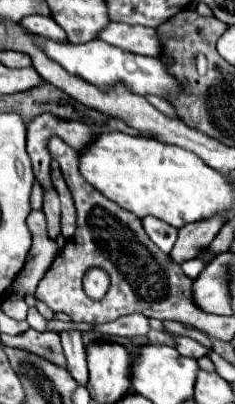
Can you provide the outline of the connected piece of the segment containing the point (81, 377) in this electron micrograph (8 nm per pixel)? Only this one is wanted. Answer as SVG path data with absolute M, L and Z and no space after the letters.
M62 331L62 347L66 355L66 371L74 377L78 385L88 383L88 367L86 367L86 351L82 345L82 335L78 331Z

